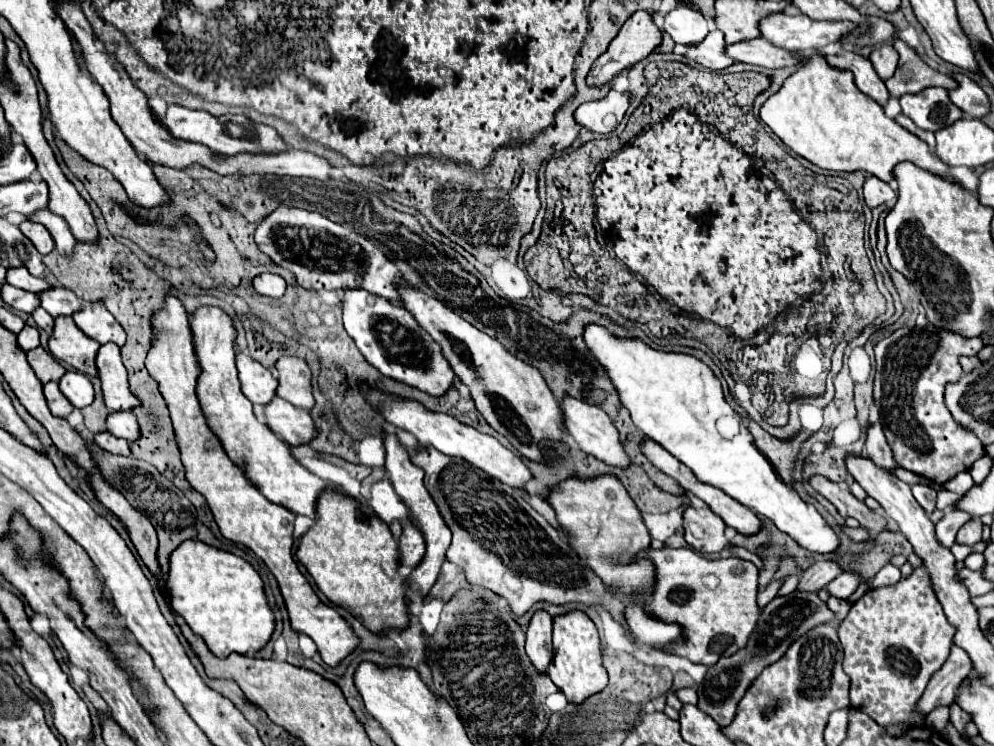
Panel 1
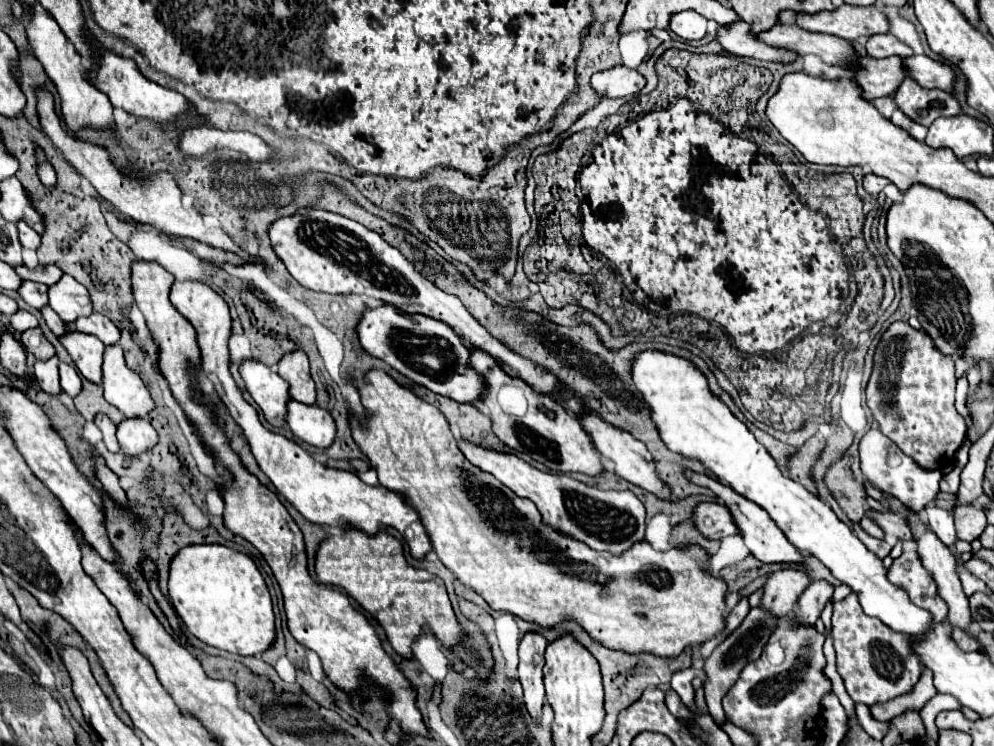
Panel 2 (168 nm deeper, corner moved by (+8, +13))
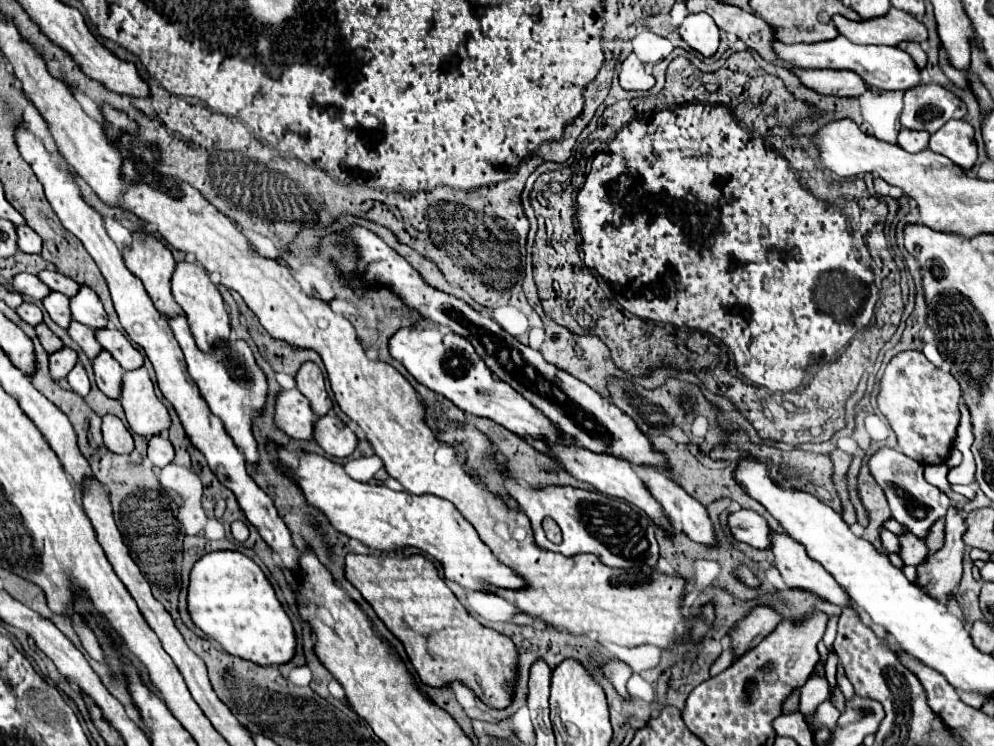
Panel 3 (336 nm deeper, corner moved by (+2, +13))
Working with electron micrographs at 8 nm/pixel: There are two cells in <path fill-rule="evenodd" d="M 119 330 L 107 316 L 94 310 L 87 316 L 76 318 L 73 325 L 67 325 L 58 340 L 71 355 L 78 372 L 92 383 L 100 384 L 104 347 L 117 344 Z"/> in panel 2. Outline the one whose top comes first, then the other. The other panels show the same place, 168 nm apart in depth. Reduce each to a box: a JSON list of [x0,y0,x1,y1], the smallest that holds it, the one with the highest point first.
[[73,310,120,346],[58,325,105,384]]

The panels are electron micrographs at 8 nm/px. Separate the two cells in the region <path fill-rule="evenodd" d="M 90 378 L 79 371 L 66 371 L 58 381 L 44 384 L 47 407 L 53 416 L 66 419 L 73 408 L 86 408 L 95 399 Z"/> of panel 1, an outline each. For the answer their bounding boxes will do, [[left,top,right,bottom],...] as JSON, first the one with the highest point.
[[58,371,95,408],[44,381,74,419]]

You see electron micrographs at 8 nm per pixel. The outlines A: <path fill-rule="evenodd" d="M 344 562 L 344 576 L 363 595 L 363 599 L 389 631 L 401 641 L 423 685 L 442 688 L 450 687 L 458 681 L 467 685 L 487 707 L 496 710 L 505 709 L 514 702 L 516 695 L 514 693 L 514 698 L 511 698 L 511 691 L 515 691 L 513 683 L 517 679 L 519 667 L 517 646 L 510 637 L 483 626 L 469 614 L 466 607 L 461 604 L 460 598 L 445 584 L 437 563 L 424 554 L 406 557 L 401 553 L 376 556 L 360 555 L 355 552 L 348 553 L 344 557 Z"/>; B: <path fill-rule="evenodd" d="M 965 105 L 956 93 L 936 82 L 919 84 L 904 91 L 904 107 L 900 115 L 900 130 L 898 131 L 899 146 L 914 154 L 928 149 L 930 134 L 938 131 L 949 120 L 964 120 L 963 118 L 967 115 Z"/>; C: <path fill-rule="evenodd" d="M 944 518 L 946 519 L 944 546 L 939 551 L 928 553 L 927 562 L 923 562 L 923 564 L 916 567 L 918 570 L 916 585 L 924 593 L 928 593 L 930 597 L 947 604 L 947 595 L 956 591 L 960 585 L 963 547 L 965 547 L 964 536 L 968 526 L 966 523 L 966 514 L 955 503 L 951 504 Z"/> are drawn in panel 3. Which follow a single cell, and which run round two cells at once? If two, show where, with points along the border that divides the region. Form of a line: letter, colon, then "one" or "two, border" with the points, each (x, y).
A: one
B: two, border (900, 128), (921, 129), (929, 134)
C: one

